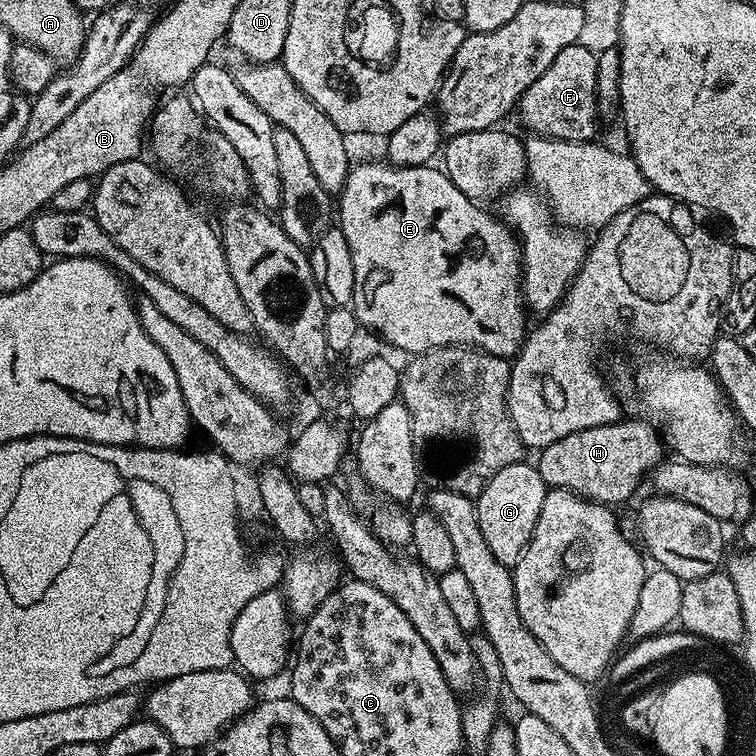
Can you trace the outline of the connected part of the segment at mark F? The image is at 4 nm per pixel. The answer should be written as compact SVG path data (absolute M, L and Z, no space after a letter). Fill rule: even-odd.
M577 42L566 46L566 50L550 62L546 74L542 74L526 94L522 94L518 105L520 120L529 128L529 133L558 140L592 142L597 139L596 59L595 51L591 52L584 42Z

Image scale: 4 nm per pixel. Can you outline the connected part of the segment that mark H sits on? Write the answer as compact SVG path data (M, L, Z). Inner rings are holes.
M621 418L614 424L566 434L566 438L539 449L538 456L540 473L549 489L565 488L595 504L617 506L626 503L652 468L665 459L666 445L651 423Z

